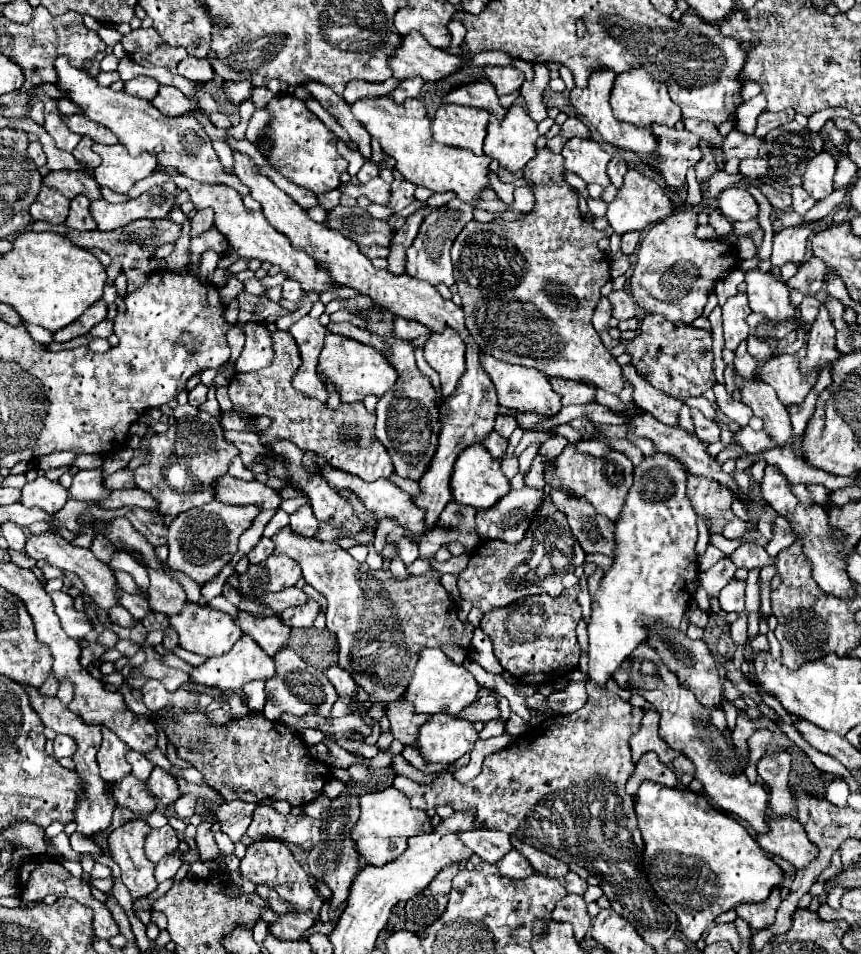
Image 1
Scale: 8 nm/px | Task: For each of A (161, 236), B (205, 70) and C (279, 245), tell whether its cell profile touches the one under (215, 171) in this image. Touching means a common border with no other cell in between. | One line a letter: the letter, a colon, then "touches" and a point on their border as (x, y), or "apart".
A: apart
B: apart
C: touches (212, 184)

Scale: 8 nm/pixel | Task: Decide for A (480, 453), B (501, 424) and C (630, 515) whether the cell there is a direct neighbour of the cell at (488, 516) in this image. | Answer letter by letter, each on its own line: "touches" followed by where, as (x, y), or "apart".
A: touches (495, 503)
B: apart
C: apart

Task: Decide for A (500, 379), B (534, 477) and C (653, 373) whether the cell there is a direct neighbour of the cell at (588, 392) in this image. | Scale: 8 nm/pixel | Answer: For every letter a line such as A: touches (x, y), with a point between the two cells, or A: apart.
A: touches (555, 391)
B: apart
C: apart

